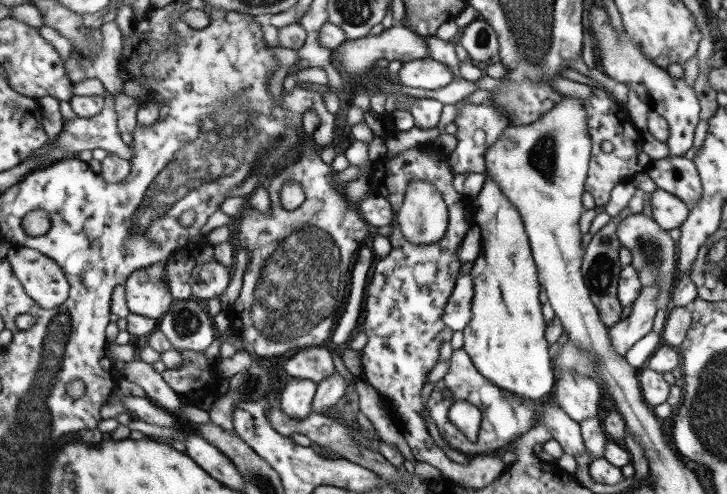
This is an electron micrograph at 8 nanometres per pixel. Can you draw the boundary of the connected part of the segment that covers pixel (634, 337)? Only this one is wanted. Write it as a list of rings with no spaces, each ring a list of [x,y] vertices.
[[[659,286],[641,287],[637,298],[631,304],[629,315],[608,327],[607,340],[609,340],[609,346],[613,346],[615,354],[624,356],[628,348],[651,330],[651,322],[657,310],[655,308],[657,291]]]

